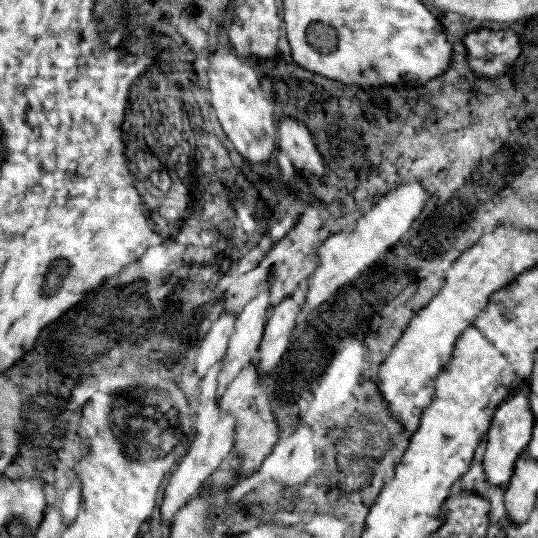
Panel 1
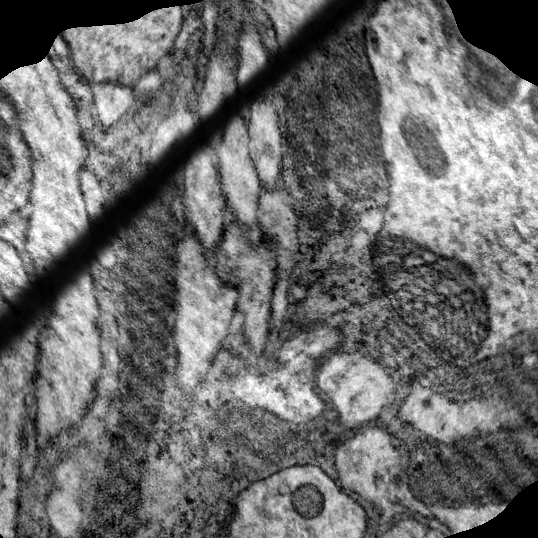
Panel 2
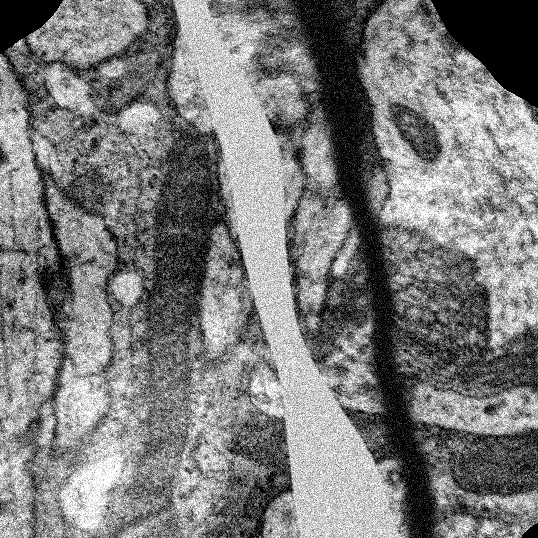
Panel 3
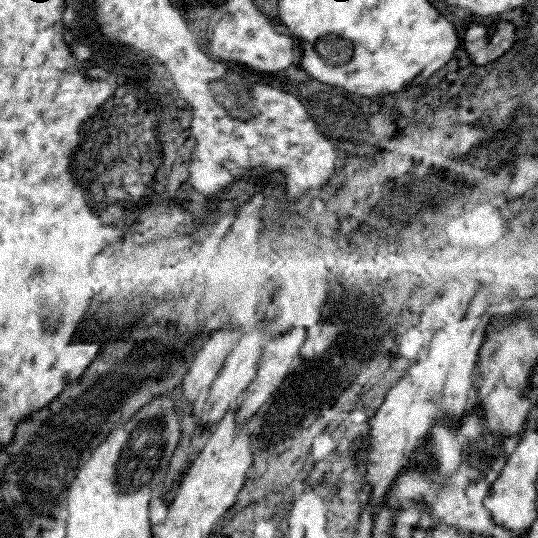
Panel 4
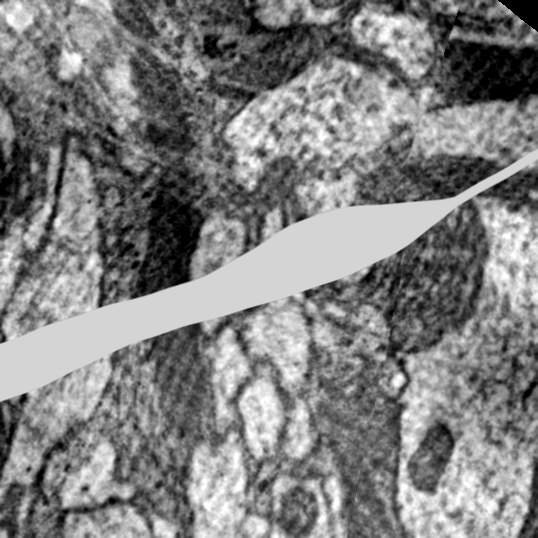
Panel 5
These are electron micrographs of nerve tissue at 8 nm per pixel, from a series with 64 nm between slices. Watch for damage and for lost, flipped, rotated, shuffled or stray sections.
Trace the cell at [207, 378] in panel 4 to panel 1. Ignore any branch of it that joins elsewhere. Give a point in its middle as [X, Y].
[216, 346]

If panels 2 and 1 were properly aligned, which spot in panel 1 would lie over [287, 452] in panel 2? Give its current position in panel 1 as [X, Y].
[319, 97]

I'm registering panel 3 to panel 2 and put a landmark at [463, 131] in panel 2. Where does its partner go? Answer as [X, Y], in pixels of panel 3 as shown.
[455, 119]

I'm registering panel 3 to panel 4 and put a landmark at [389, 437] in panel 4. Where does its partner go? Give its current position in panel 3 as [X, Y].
[74, 207]

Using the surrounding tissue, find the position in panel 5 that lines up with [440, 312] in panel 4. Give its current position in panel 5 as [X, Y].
[86, 157]

